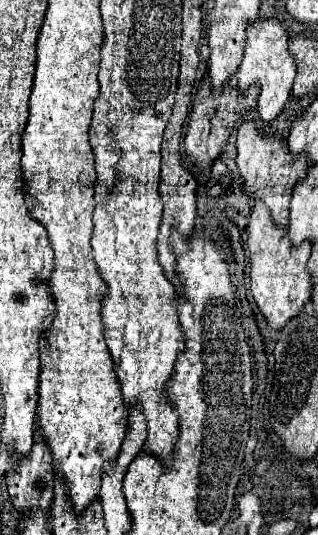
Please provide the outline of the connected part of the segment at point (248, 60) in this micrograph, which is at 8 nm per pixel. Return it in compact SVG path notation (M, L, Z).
M275 17L255 21L247 27L245 55L243 55L243 61L239 65L237 77L239 77L239 89L241 91L245 91L255 79L261 81L259 115L261 115L263 123L271 123L281 113L287 99L291 97L291 87L293 87L293 79L295 79L295 59L289 53L287 45L289 45L287 25Z

